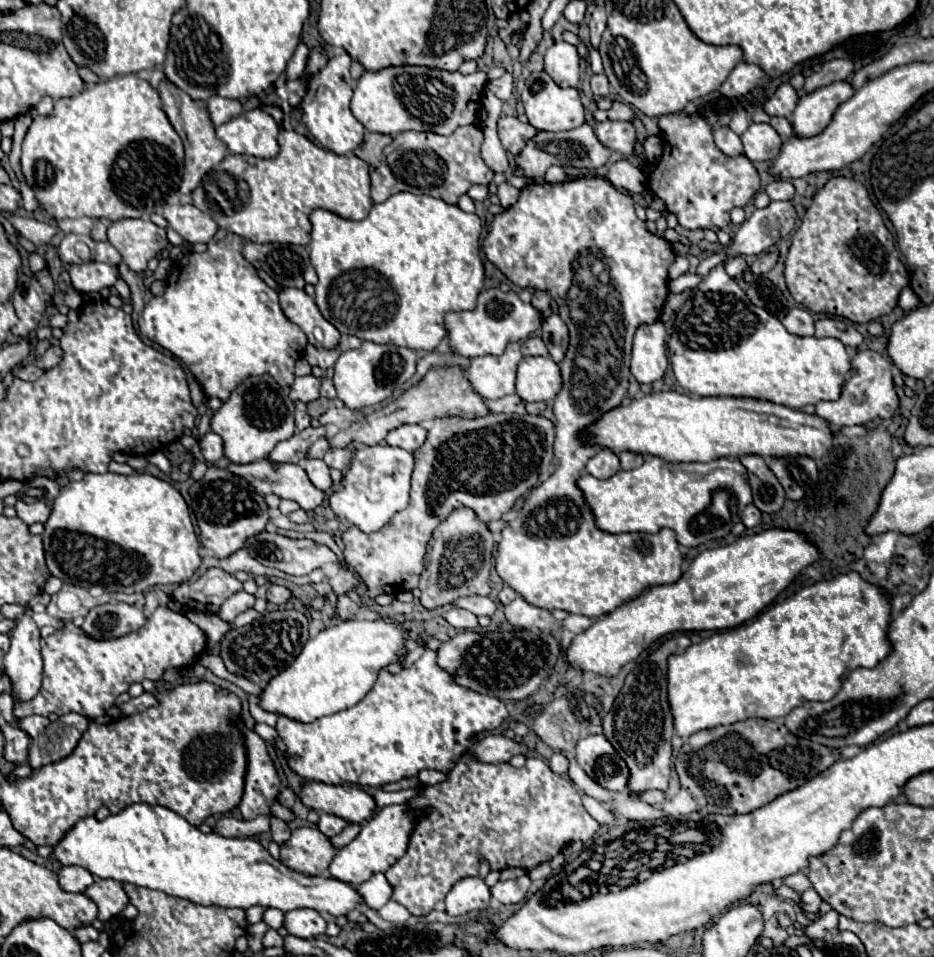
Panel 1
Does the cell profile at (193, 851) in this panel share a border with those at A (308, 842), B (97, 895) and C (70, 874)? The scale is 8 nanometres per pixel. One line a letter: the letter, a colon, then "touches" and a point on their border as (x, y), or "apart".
A: touches (298, 871)
B: touches (109, 878)
C: touches (80, 867)

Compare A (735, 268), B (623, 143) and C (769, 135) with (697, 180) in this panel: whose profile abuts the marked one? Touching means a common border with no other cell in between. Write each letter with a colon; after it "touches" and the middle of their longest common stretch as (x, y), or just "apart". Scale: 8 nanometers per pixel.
A: apart
B: apart
C: touches (748, 158)

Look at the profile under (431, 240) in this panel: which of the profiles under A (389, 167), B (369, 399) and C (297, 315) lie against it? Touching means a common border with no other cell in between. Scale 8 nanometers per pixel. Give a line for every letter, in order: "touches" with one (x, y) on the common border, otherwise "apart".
A: touches (417, 194)
B: touches (392, 343)
C: touches (324, 317)

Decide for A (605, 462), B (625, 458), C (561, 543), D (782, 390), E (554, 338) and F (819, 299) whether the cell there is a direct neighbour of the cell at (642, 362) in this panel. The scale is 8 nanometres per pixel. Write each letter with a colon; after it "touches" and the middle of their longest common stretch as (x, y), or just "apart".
A: apart
B: apart
C: touches (631, 344)
D: touches (668, 359)
E: apart
F: apart

